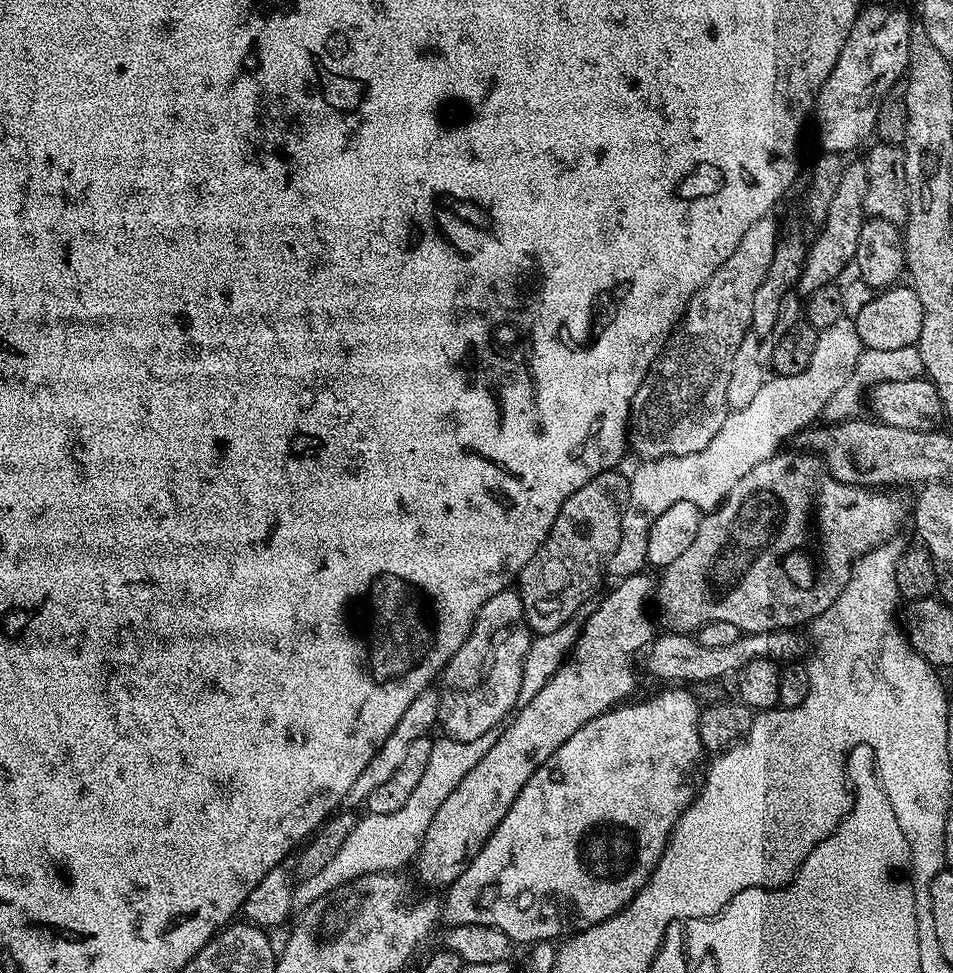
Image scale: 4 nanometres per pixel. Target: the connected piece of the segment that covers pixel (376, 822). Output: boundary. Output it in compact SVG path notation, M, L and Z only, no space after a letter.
M491 728L486 734L482 734L482 738L473 740L433 739L430 762L426 762L426 770L408 801L390 814L368 812L361 815L354 830L350 830L350 838L346 838L346 843L342 850L338 850L338 854L334 854L334 859L325 868L318 870L318 874L303 877L295 885L292 893L293 905L303 910L322 898L322 894L354 878L371 872L394 872L403 869L403 864L408 864L411 860L413 863L417 859L426 830L430 830L430 822L434 822L434 814L438 814L442 802L446 802L446 798L454 794L454 786L458 786L458 782L462 782L462 778L466 778L466 774L470 774L470 770L474 770L478 762L482 762L486 750L490 750L490 746L498 742L500 734L500 728Z

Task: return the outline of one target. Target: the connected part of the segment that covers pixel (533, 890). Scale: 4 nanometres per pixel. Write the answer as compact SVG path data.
M668 686L665 692L660 692L657 696L649 698L645 704L632 704L627 706L613 706L608 711L603 712L598 718L586 722L522 786L518 798L514 798L514 806L502 818L502 822L490 834L490 838L482 846L482 850L473 860L468 861L466 870L447 889L448 901L444 908L448 911L448 916L452 919L453 925L458 924L481 924L482 926L494 926L502 930L517 945L525 944L531 946L537 942L552 942L573 930L589 928L606 918L610 918L615 912L620 912L630 901L642 890L642 886L650 878L650 874L655 870L656 863L660 860L660 855L664 853L664 847L668 844L668 834L676 824L676 819L680 813L688 807L688 803L696 799L698 791L698 781L702 776L702 764L700 759L706 756L706 750L700 741L698 734L698 722L700 721L701 705L696 704L696 700L691 696L689 689L684 686Z

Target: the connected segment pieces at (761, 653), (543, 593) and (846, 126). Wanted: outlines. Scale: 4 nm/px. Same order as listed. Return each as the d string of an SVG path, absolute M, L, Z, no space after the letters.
M775 628L772 632L750 632L741 635L740 639L735 640L730 646L707 648L696 640L695 635L665 631L664 636L657 635L650 645L650 651L647 653L649 654L648 668L658 679L668 680L664 682L683 682L685 685L693 686L692 684L700 684L703 680L712 680L715 676L731 677L739 672L746 662L758 658L792 662L803 657L804 640L798 633L796 628Z
M613 470L590 478L582 490L574 490L574 494L566 498L550 534L518 577L524 618L533 633L558 630L595 594L600 579L606 576L606 557L620 540L619 527L628 494L629 477Z
M865 7L856 17L830 78L816 93L814 121L820 127L823 151L847 154L875 133L878 110L885 96L908 71L908 46L913 35L911 18L892 8Z

